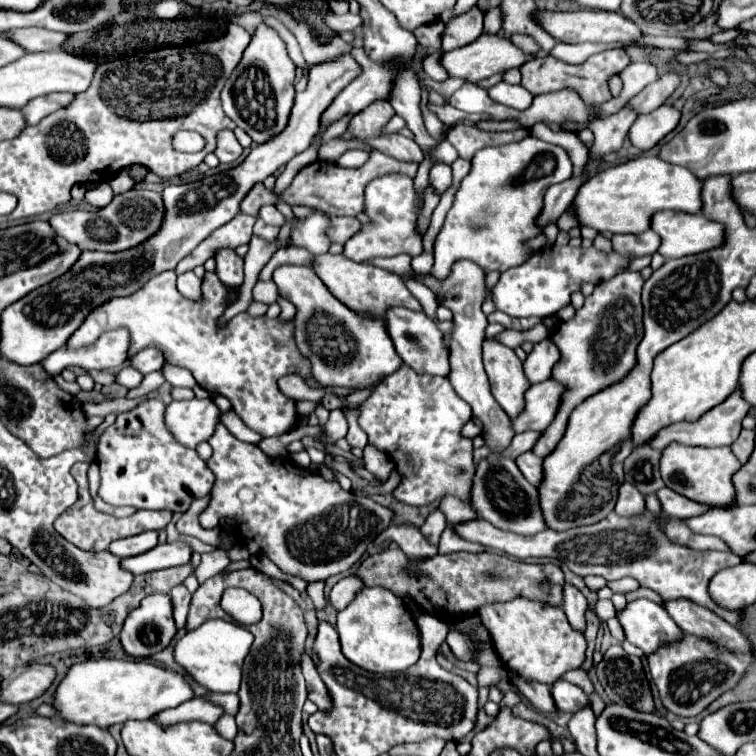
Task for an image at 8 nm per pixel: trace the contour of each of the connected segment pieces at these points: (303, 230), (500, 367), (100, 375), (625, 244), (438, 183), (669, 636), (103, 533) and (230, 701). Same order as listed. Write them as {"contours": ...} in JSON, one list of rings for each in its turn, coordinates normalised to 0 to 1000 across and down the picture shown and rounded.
{"contours":[[[[415,278],[413,283],[407,283],[405,288],[394,291],[392,286],[386,288],[384,299],[386,299],[386,307],[384,307],[384,320],[386,325],[394,325],[394,328],[405,328],[410,336],[421,339],[421,336],[431,336],[434,328],[437,328],[437,315],[431,310],[434,304],[434,283],[423,280],[423,278]]],[[[643,447],[640,487],[656,532],[675,553],[685,550],[688,540],[693,540],[693,519],[701,513],[698,503],[693,503],[690,476],[677,460],[667,458],[656,447]]],[[[111,489],[111,495],[122,497],[122,503],[127,508],[151,508],[153,505],[153,495],[151,492],[138,492],[138,489]]],[[[854,304],[849,310],[812,310],[810,325],[823,339],[860,339],[870,331],[873,312],[868,312],[868,307],[862,304]]],[[[574,217],[569,225],[569,246],[585,257],[598,243],[598,225],[593,217]]],[[[854,791],[828,796],[823,807],[815,807],[815,817],[825,831],[828,847],[844,854],[852,865],[865,862],[873,852],[902,841],[902,833],[892,825],[884,810]]],[[[101,611],[95,616],[95,630],[106,643],[106,659],[85,680],[79,680],[74,685],[74,704],[79,709],[85,709],[90,717],[95,717],[98,722],[103,722],[108,728],[132,730],[132,728],[140,728],[143,720],[156,714],[156,712],[177,709],[177,706],[185,706],[185,704],[193,704],[193,701],[214,701],[214,698],[220,698],[220,693],[228,685],[228,677],[222,677],[222,675],[183,675],[180,680],[175,680],[169,685],[151,685],[151,683],[127,677],[124,667],[122,667],[122,659],[116,653],[114,622],[116,622],[116,611]]],[[[275,915],[267,923],[280,929],[280,931],[286,931],[286,934],[291,934],[296,939],[296,944],[307,944],[310,947],[315,942],[315,931],[317,929],[315,929],[312,918],[280,918],[280,915]]]]}

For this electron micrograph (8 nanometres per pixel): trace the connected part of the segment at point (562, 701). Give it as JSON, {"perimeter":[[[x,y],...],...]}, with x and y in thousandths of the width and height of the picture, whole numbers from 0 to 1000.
{"perimeter":[[[735,899],[730,905],[730,921],[735,926],[738,939],[754,942],[754,944],[762,944],[765,939],[770,939],[780,931],[780,921],[770,910],[765,910],[749,899]]]}

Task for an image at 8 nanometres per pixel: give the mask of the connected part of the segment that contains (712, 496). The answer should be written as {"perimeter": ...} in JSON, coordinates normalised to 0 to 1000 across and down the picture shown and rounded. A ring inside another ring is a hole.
{"perimeter":[[[889,585],[876,595],[876,606],[873,606],[873,627],[884,646],[889,646],[892,651],[907,659],[942,669],[960,669],[971,661],[968,627],[979,616],[981,614],[974,608],[974,603],[963,590],[931,593],[931,590],[907,590]]]}

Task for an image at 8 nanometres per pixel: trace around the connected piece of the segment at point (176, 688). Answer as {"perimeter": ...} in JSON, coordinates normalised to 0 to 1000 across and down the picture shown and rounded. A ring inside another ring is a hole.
{"perimeter":[[[132,870],[95,878],[77,905],[69,931],[77,939],[77,947],[93,958],[124,958],[130,963],[146,963],[156,955],[196,952],[206,942],[230,937],[251,923],[254,910],[238,892],[193,878],[190,873]]]}

